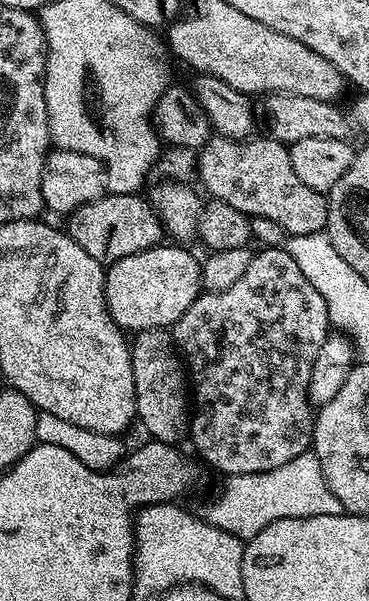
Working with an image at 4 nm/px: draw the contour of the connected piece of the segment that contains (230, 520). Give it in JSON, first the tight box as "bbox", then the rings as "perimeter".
{"bbox":[204,452,345,540],"perimeter":[[[311,452],[294,456],[294,460],[290,460],[288,464],[282,464],[268,472],[234,474],[225,482],[227,484],[216,500],[204,511],[204,518],[216,527],[238,535],[242,540],[253,538],[274,520],[345,513],[338,496],[330,492],[326,476],[322,476],[322,464]]]}

